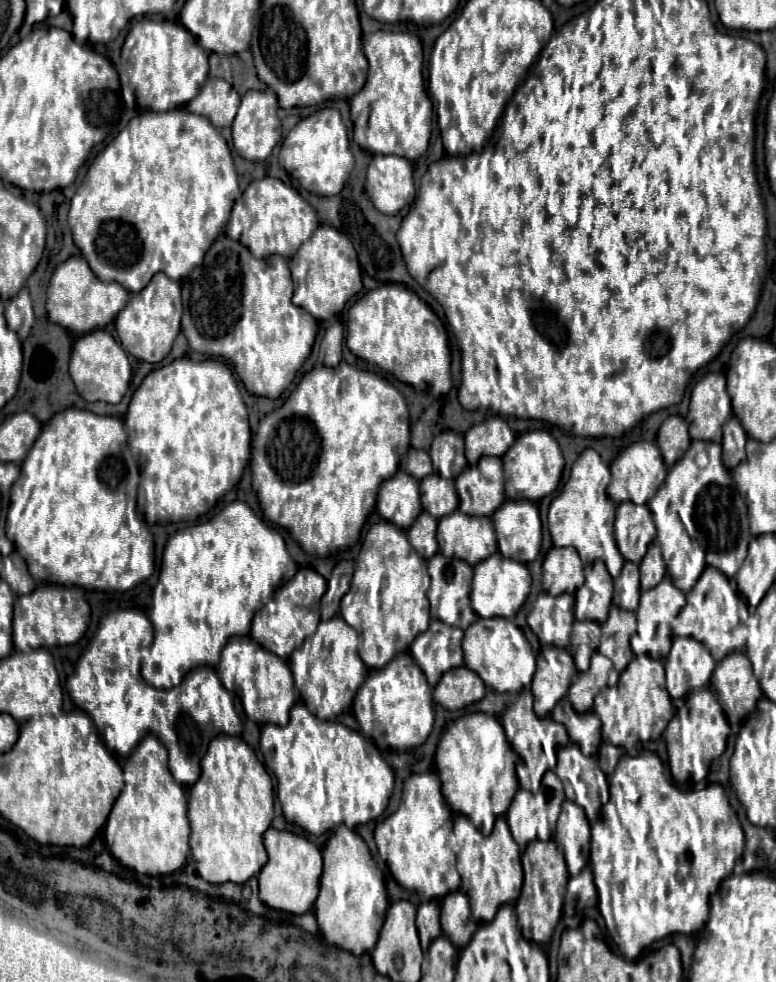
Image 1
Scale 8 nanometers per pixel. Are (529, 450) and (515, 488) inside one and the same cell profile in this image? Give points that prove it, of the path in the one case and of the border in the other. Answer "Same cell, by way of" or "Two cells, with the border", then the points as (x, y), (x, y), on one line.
Same cell, by way of (524, 470)

